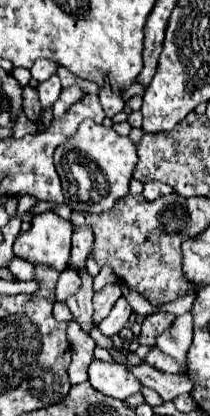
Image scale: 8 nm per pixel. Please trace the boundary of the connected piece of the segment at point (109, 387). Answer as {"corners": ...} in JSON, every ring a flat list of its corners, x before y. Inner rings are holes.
{"corners":[[93,359,89,365,89,383,95,391,115,399,125,399,141,389,141,383,123,365,99,359]]}

